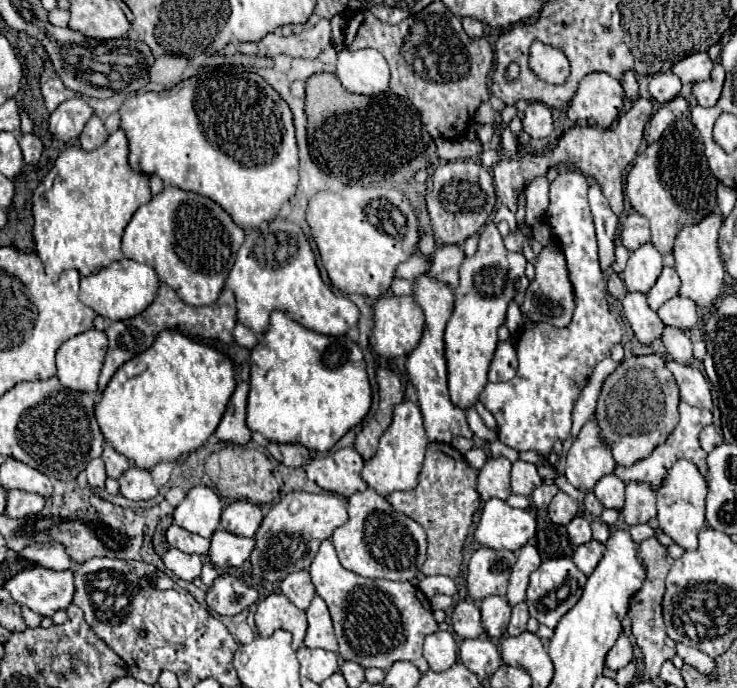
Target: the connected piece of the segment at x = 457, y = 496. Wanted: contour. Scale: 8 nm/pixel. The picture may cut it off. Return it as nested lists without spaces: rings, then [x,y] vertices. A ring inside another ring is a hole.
[[[431,442],[425,452],[425,462],[419,472],[419,484],[413,490],[405,492],[393,492],[387,496],[391,506],[405,516],[419,522],[429,540],[427,560],[421,566],[421,572],[425,576],[443,574],[449,578],[455,578],[461,570],[461,550],[463,542],[467,538],[467,532],[473,524],[473,514],[479,508],[479,494],[475,490],[477,484],[477,470],[473,470],[461,452],[457,452],[451,444]]]

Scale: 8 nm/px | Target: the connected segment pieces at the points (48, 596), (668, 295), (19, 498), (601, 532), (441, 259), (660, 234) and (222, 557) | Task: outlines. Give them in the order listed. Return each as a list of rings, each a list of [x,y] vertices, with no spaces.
[[[35,566],[33,570],[15,574],[5,584],[5,590],[9,590],[13,600],[21,606],[27,606],[33,612],[51,618],[57,610],[67,610],[73,600],[73,570],[57,572]]]
[[[663,268],[661,276],[657,278],[655,286],[647,292],[647,304],[657,310],[661,304],[665,304],[667,300],[671,300],[673,296],[677,296],[679,292],[679,276],[675,272],[675,268]]]
[[[11,490],[9,496],[7,496],[5,514],[9,518],[23,518],[23,516],[39,514],[39,510],[43,510],[43,506],[45,506],[43,496],[21,492],[21,490]]]
[[[595,518],[591,522],[591,530],[593,530],[593,540],[597,540],[597,542],[607,542],[609,532],[611,532],[611,528],[605,522],[601,522],[599,518]]]
[[[445,244],[437,248],[431,264],[431,276],[441,282],[447,282],[451,288],[459,286],[459,266],[465,260],[461,244]]]
[[[683,116],[675,120],[663,136],[649,144],[637,158],[625,178],[625,194],[631,206],[651,222],[651,242],[665,254],[673,250],[673,240],[683,226],[701,222],[717,208],[717,178],[707,166],[703,142],[693,122]]]
[[[217,530],[211,538],[209,558],[215,568],[237,568],[249,560],[251,550],[255,546],[253,538],[235,536],[227,530]]]

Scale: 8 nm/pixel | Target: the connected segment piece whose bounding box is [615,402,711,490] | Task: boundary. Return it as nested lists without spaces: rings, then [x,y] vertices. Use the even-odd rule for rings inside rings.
[[[679,402],[679,414],[681,414],[681,420],[679,420],[679,424],[675,426],[673,434],[667,438],[665,444],[657,446],[657,448],[651,452],[651,456],[639,460],[639,462],[633,464],[631,468],[617,466],[617,468],[615,468],[615,476],[621,478],[625,484],[627,484],[627,482],[647,482],[653,490],[657,490],[657,488],[663,484],[663,478],[667,476],[667,470],[669,470],[677,460],[683,460],[683,458],[685,458],[685,460],[693,462],[693,464],[699,468],[699,472],[707,478],[707,452],[705,452],[705,450],[701,448],[701,444],[699,444],[699,432],[701,432],[707,424],[711,424],[711,412],[701,410],[701,408],[695,408],[695,406],[689,406],[687,402]]]

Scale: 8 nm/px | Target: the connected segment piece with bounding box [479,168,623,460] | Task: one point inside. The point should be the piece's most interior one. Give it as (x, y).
(533, 411)

